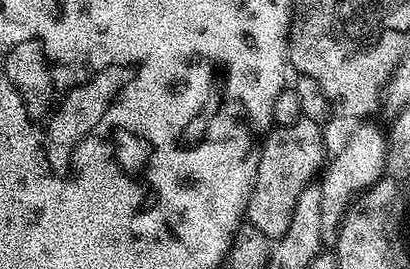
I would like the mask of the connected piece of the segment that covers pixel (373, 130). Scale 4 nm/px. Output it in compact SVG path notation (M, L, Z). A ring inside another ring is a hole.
M361 121L356 129L350 131L343 146L324 166L317 188L320 191L321 227L326 244L334 244L339 233L340 223L347 214L348 207L359 194L384 176L387 159L386 132L373 124L373 121Z

